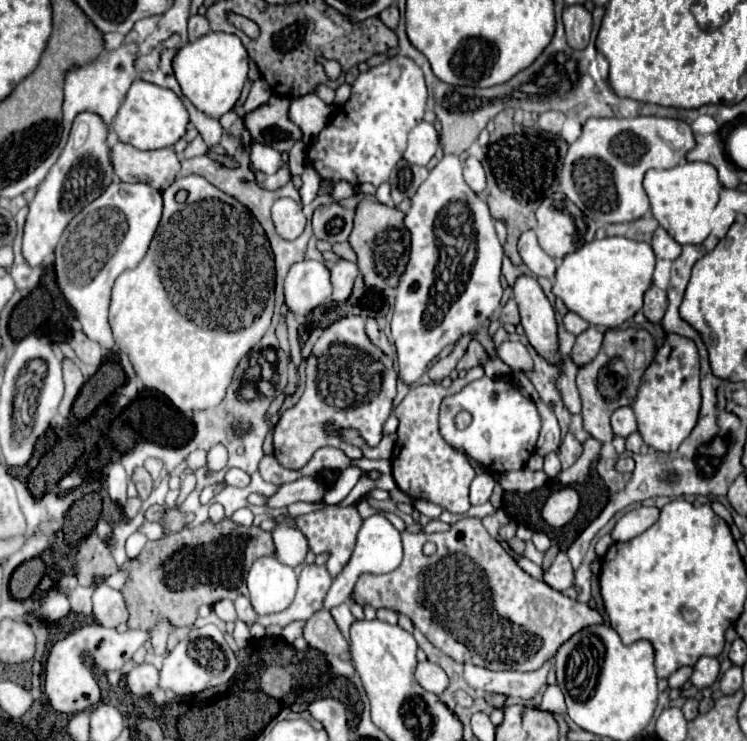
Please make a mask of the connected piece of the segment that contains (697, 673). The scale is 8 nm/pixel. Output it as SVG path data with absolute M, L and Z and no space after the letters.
M703 656L697 660L697 664L693 666L693 674L691 674L691 684L697 688L707 688L715 682L715 678L719 676L720 663L717 658Z

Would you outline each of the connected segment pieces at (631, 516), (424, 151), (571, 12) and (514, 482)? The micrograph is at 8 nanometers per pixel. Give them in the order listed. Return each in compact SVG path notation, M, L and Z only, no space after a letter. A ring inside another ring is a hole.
M641 506L641 508L627 512L611 532L613 540L625 542L625 540L639 536L641 532L645 532L649 526L653 526L659 520L659 512L661 510L655 508L655 506Z
M423 120L409 132L409 144L403 158L411 164L425 166L435 156L437 146L439 146L439 136L435 126Z
M581 4L565 6L563 24L565 24L565 32L567 32L567 42L573 50L581 50L589 44L593 16L591 16L591 12L587 12L585 6L581 6Z
M521 468L517 472L505 472L499 480L501 488L507 492L531 492L547 482L543 472L533 472L529 468Z

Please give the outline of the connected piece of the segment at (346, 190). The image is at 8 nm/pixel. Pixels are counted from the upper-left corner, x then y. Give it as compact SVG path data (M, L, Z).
M340 181L333 186L331 195L335 200L340 201L354 195L355 191L356 189L354 186L345 181Z

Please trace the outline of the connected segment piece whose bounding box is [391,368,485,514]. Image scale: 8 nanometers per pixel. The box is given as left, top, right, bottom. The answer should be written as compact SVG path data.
M473 368L467 372L463 380L455 380L451 388L443 388L441 384L427 384L411 388L409 394L403 398L403 402L395 408L395 414L399 418L399 438L395 442L393 450L393 478L397 486L411 498L429 500L433 504L439 504L443 510L449 510L453 514L465 514L469 510L469 484L475 478L475 470L469 464L467 456L459 450L455 450L451 444L445 442L445 438L439 434L439 406L443 398L457 394L463 386L467 386L473 380L483 378L483 368Z

